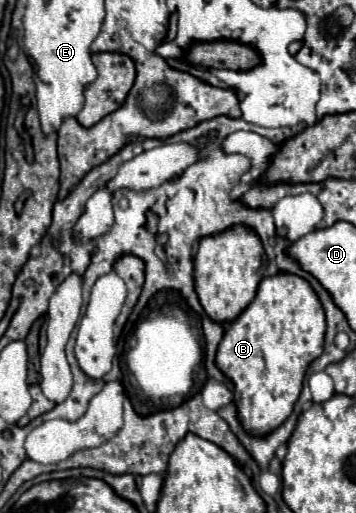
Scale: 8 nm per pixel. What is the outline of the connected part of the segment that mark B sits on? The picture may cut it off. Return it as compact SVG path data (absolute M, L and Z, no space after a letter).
M286 272L264 278L254 300L240 312L238 318L230 322L218 346L216 364L234 382L234 404L238 404L238 416L242 416L242 424L246 424L250 432L272 432L278 424L282 424L282 420L286 420L286 416L290 416L294 402L300 396L302 380L310 362L322 354L324 332L324 308L310 282Z

